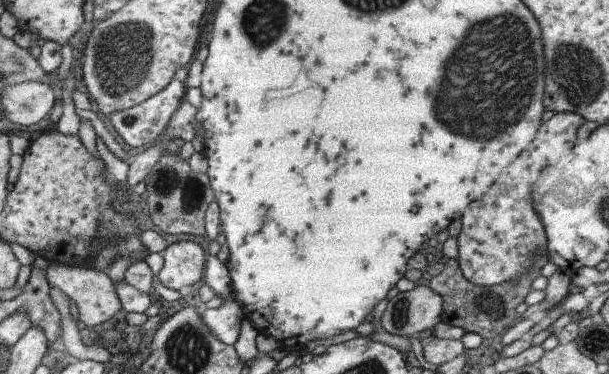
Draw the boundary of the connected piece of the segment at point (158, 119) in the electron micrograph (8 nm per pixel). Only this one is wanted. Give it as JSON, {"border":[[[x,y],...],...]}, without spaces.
{"border":[[[174,78],[162,92],[150,97],[147,101],[136,105],[135,107],[115,112],[110,119],[113,127],[120,137],[131,147],[145,147],[145,145],[153,144],[156,139],[161,136],[168,128],[174,113],[180,108],[184,101],[185,91],[187,87],[177,78]]]}

